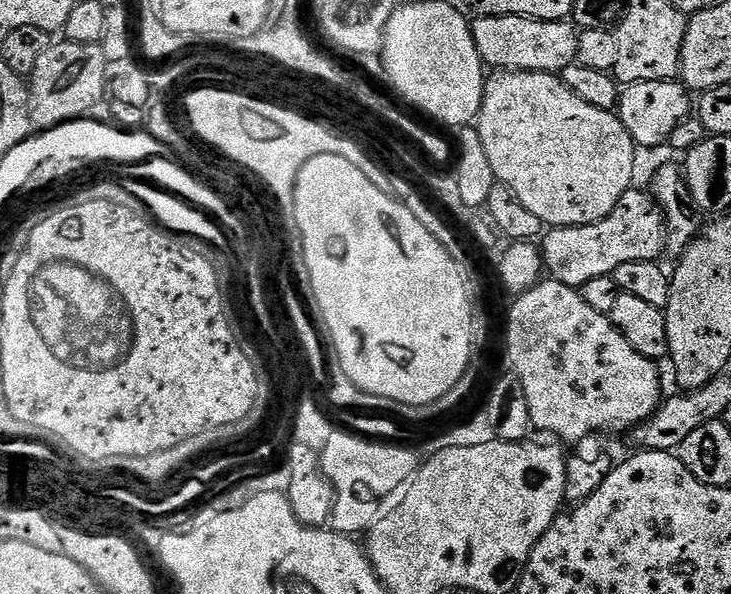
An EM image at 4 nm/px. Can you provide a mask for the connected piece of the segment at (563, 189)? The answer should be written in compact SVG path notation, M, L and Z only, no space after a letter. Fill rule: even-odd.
M493 71L484 81L484 97L474 127L482 138L486 158L490 158L497 181L514 190L518 202L546 226L565 228L598 222L611 214L614 206L618 206L618 198L633 187L638 146L630 138L626 126L622 126L619 115L588 105L570 90L570 86L561 82L559 75Z

